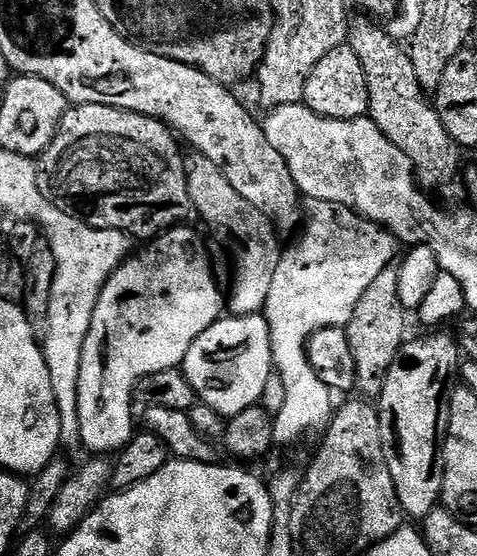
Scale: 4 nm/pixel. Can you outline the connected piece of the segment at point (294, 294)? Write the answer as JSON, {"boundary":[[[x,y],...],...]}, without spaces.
{"boundary":[[[321,199],[311,200],[306,207],[306,222],[303,224],[304,236],[281,254],[274,281],[270,285],[270,297],[262,312],[268,320],[270,341],[272,342],[272,361],[278,372],[278,383],[284,386],[284,408],[274,415],[276,437],[282,444],[296,443],[311,431],[323,432],[332,421],[334,414],[334,392],[320,380],[318,373],[308,360],[308,341],[314,333],[327,327],[347,328],[355,315],[355,309],[372,285],[374,279],[393,264],[396,240],[386,229],[367,221],[358,213],[346,207],[337,207]]]}

